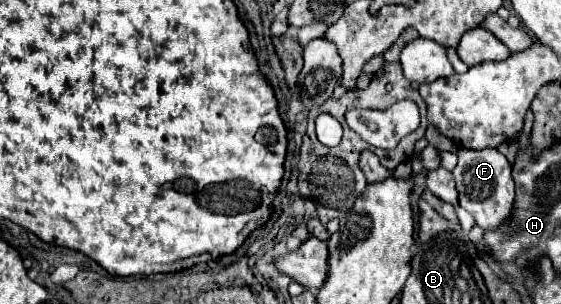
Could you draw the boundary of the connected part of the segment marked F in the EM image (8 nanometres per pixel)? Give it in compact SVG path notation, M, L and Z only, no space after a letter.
M461 149L457 155L459 163L453 169L453 177L459 191L459 205L475 217L475 223L481 229L495 231L513 213L515 183L511 177L511 165L497 149L481 149L481 151Z

